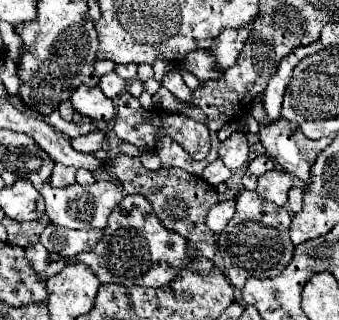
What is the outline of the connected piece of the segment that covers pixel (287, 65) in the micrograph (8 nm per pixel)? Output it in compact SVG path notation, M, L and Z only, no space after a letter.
M320 41L310 43L306 47L296 47L296 51L292 51L292 55L288 55L288 57L282 59L276 75L272 75L272 79L268 81L268 87L264 91L264 109L266 109L266 113L272 119L278 119L280 117L280 105L282 105L282 97L284 97L286 85L290 81L292 69L298 65L300 59L304 59L306 55L312 55L320 47L322 47Z

